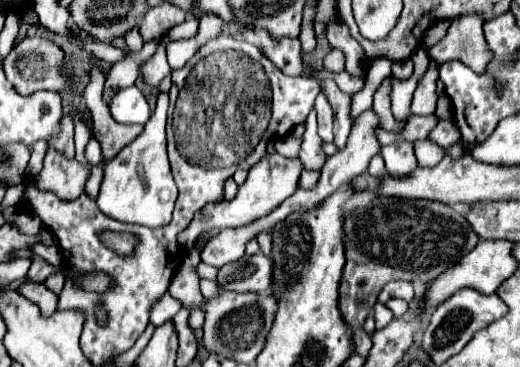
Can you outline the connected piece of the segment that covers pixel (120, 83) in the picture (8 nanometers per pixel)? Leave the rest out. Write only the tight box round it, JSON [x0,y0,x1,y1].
[103,35,164,106]

